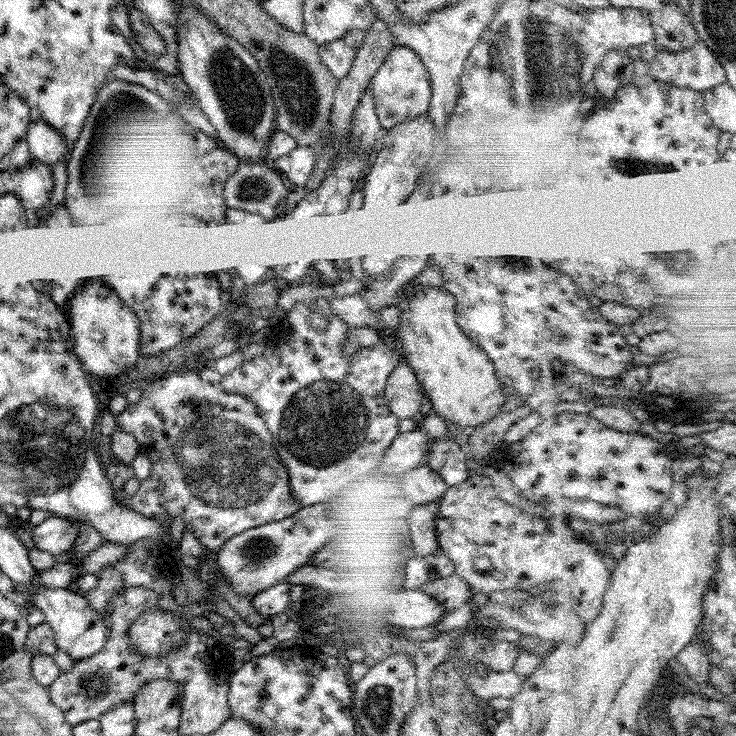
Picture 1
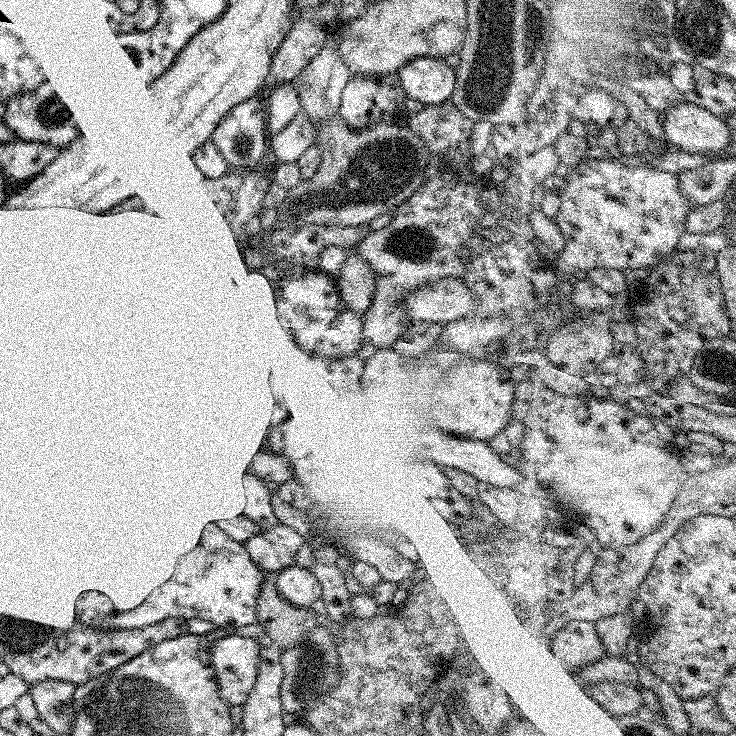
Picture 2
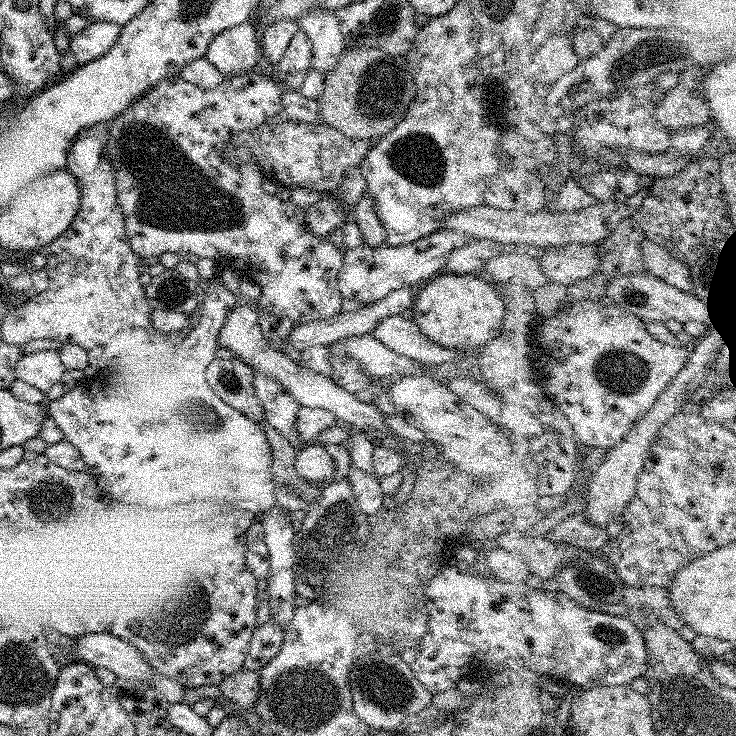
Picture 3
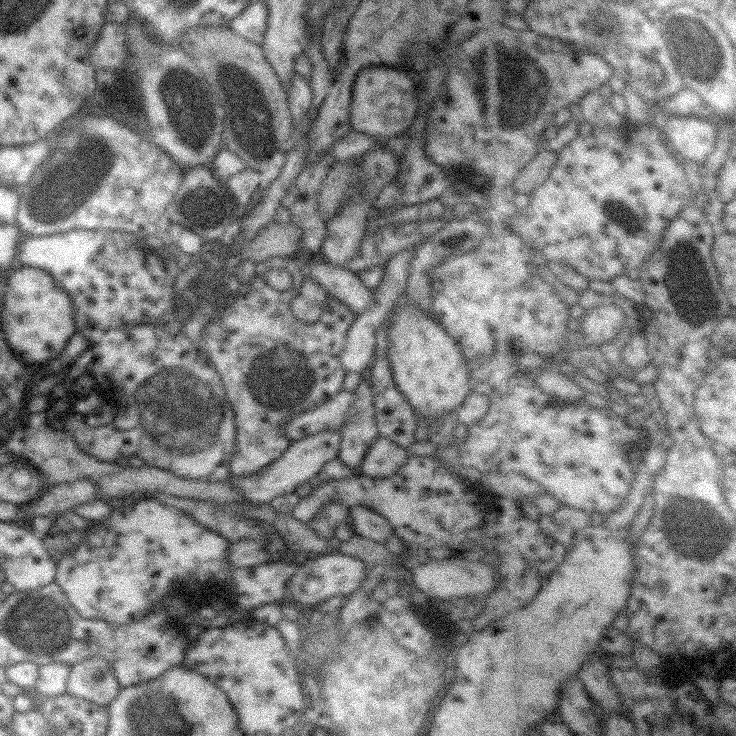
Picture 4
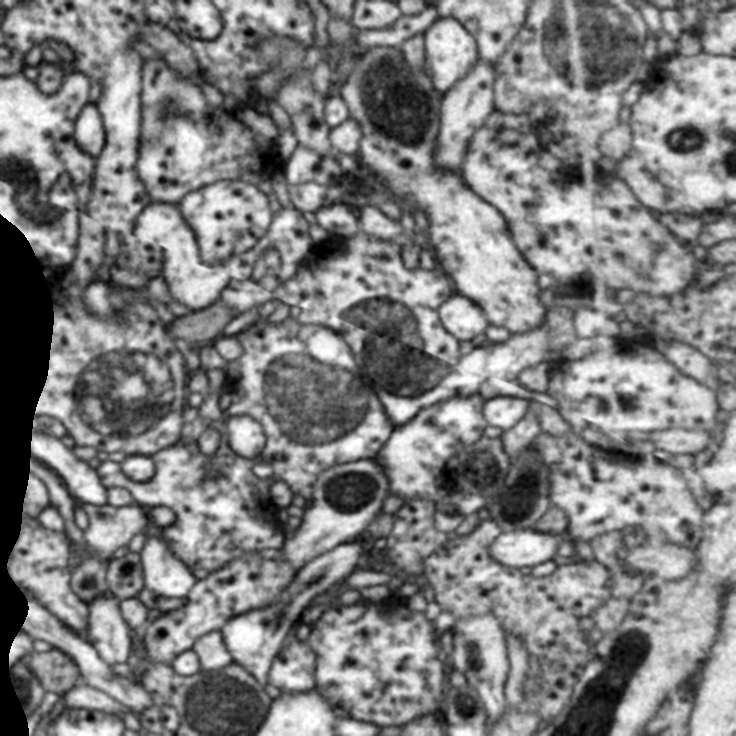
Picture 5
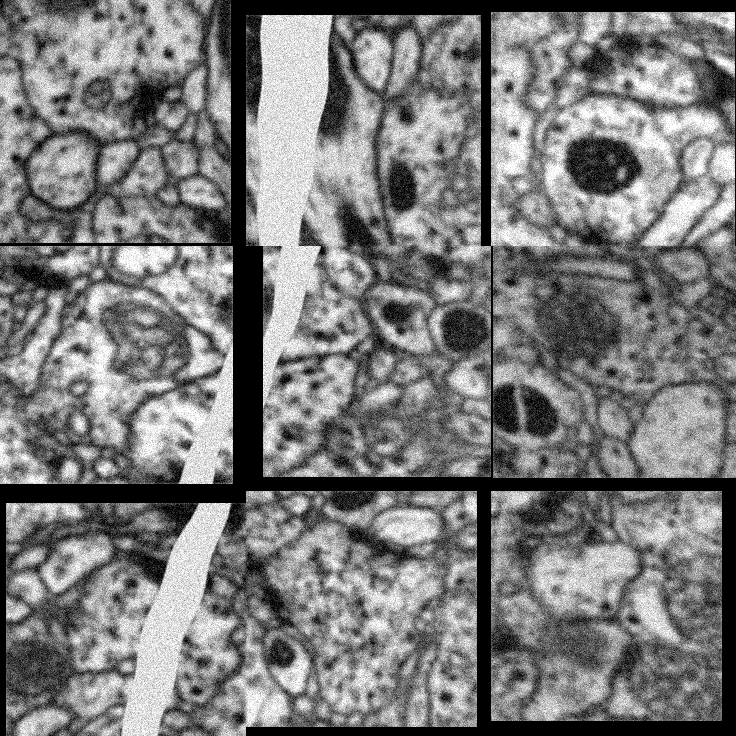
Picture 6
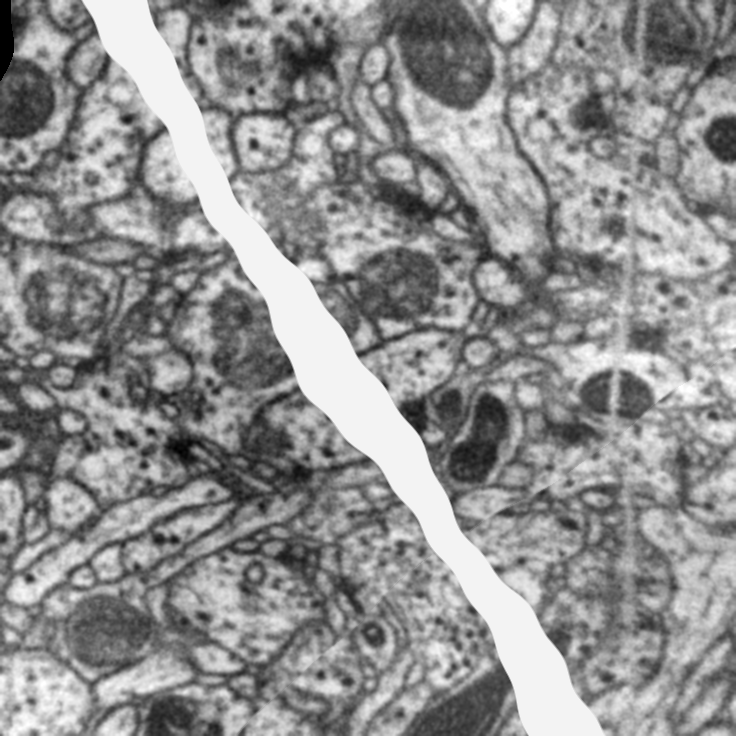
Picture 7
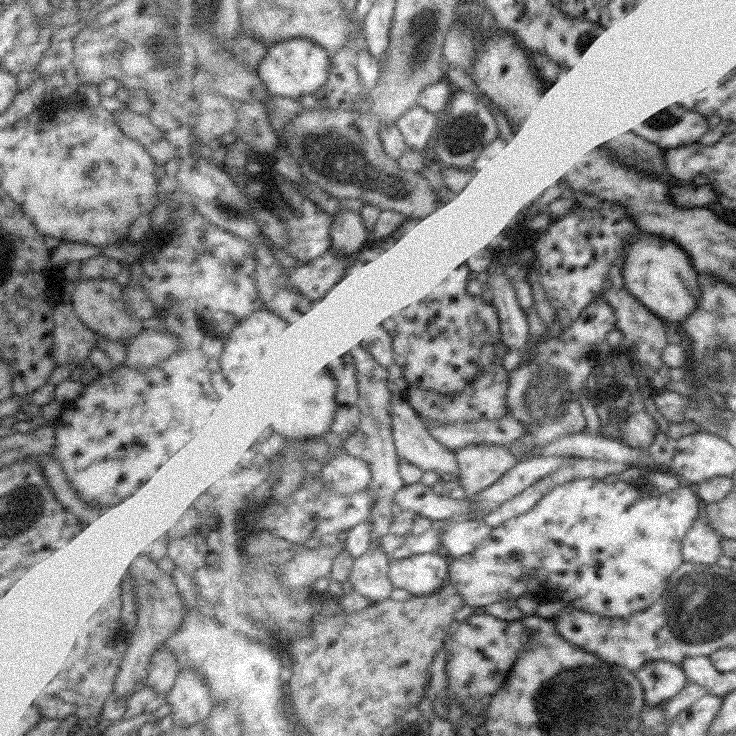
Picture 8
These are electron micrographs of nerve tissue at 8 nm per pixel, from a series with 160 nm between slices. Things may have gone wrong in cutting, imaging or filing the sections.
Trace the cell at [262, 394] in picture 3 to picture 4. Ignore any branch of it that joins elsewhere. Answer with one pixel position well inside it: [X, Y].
[267, 378]

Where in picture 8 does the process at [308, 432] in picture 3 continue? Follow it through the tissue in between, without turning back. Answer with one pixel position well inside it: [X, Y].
[461, 539]

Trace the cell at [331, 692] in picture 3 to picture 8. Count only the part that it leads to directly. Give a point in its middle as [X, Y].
[444, 735]

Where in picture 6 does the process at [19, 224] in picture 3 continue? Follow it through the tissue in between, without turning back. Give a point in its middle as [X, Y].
[62, 173]

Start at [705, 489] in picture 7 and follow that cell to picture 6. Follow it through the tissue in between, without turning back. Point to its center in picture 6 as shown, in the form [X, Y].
[679, 444]

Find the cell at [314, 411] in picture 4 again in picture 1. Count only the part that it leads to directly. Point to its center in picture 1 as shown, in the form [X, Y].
[408, 449]

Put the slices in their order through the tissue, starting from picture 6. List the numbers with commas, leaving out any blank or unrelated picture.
6, 7, 5, 1, 4, 8, 2, 3

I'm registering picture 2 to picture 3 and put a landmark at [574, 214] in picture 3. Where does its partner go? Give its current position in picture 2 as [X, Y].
[570, 302]

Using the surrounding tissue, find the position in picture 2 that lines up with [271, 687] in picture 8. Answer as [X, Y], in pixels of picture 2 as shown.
[449, 708]

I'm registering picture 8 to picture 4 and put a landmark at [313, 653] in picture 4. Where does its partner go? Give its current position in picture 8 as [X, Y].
[423, 643]

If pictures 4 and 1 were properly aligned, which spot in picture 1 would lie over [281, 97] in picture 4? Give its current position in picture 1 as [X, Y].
[328, 72]

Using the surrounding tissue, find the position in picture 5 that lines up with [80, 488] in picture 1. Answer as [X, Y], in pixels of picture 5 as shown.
[168, 429]

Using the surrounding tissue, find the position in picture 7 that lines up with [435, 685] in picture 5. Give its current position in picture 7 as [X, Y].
[331, 635]

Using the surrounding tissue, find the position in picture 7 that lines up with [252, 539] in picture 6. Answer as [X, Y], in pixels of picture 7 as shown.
[326, 533]

